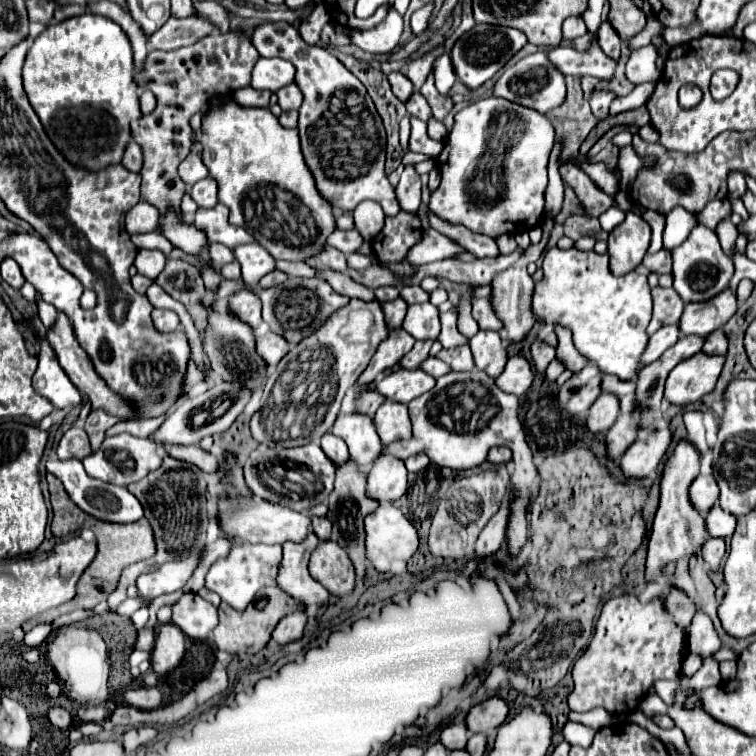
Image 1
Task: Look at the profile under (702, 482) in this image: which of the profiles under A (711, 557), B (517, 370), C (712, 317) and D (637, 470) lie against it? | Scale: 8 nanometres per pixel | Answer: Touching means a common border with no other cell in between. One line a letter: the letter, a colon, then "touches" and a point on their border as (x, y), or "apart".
A: apart
B: apart
C: apart
D: apart

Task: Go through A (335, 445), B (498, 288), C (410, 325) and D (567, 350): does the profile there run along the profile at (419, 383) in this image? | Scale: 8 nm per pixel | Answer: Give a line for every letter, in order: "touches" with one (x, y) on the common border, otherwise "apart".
A: apart
B: apart
C: apart
D: apart

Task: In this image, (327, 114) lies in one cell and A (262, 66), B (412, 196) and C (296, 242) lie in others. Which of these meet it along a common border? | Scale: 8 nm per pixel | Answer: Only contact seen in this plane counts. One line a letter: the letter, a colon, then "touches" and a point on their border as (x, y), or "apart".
A: touches (284, 59)
B: touches (396, 199)
C: touches (311, 173)

